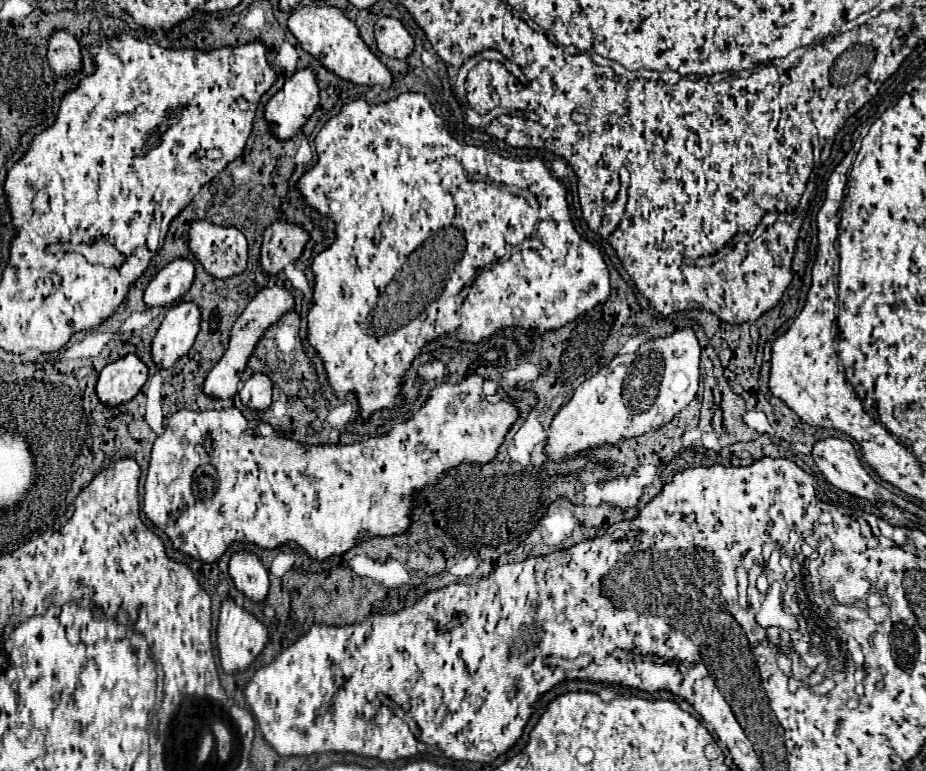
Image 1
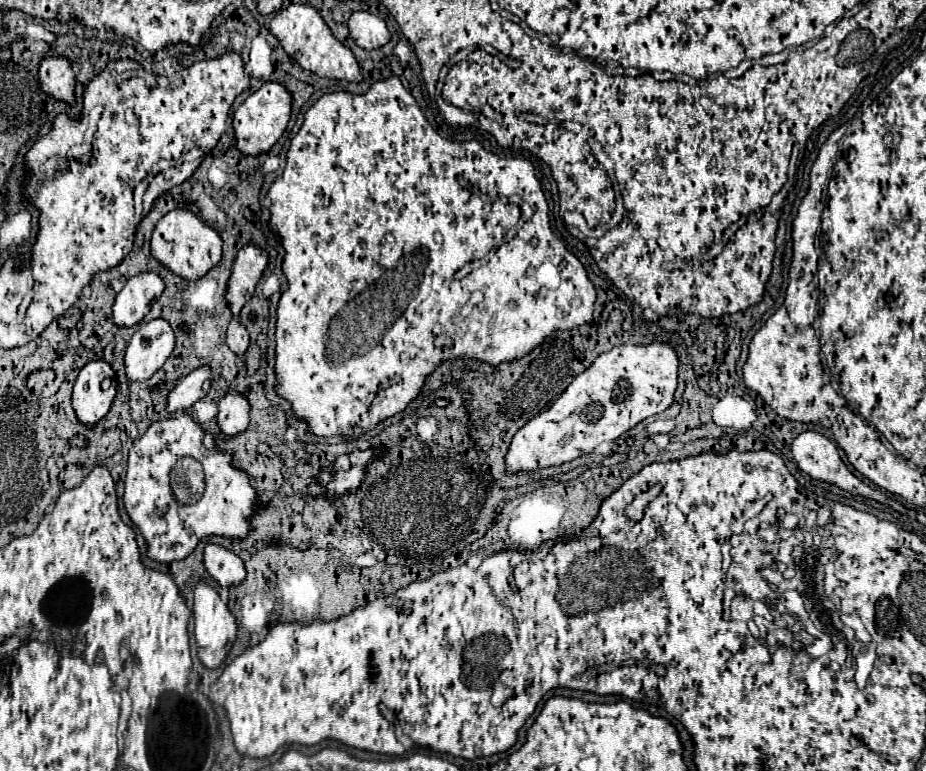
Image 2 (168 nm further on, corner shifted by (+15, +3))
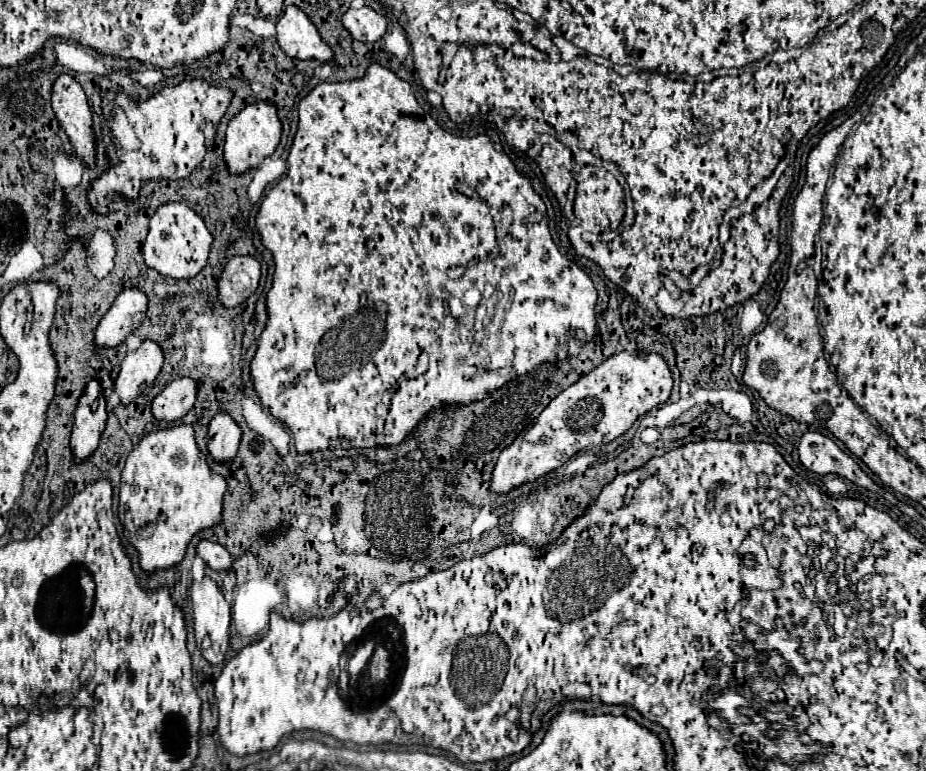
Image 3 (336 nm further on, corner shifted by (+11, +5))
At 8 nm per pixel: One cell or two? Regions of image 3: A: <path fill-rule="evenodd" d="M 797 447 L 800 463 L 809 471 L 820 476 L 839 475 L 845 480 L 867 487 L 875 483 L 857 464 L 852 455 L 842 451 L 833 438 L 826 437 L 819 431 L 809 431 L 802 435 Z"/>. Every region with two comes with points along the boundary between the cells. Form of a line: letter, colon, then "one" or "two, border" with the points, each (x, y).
A: one

